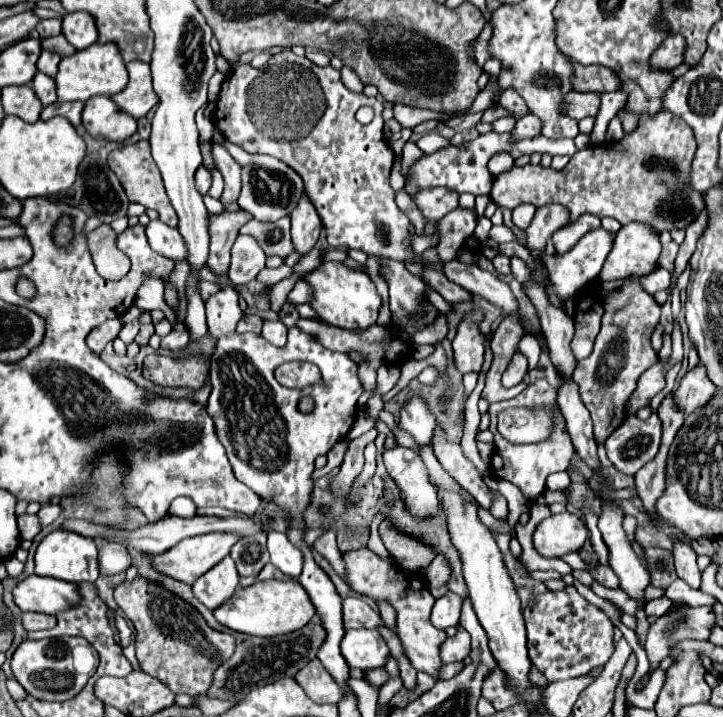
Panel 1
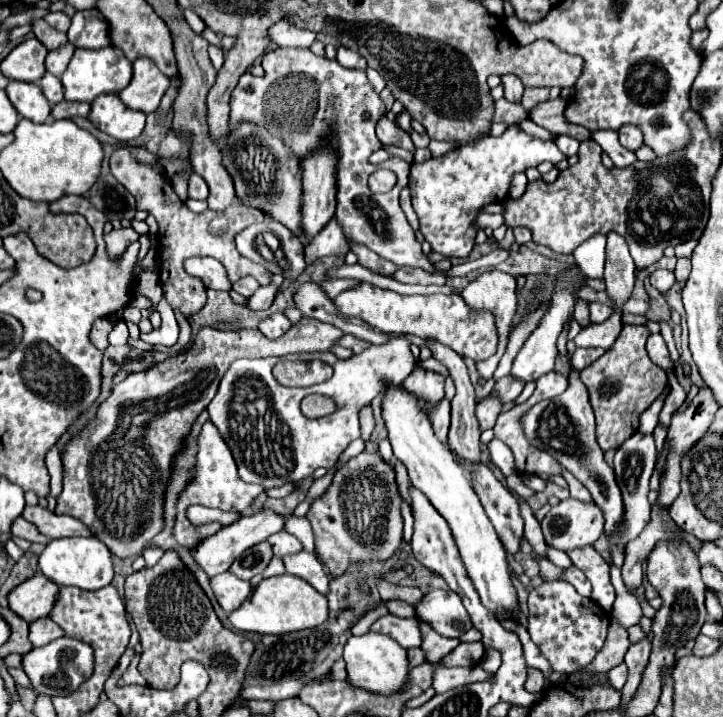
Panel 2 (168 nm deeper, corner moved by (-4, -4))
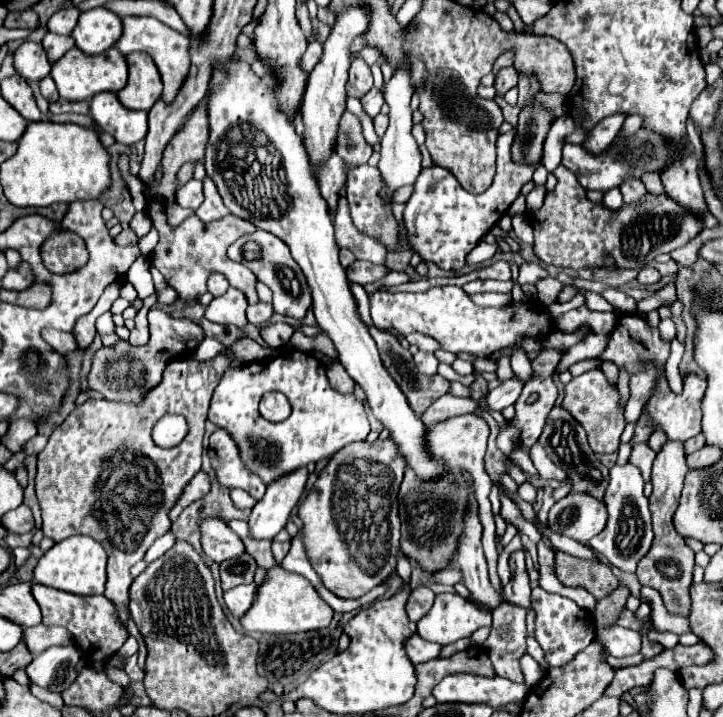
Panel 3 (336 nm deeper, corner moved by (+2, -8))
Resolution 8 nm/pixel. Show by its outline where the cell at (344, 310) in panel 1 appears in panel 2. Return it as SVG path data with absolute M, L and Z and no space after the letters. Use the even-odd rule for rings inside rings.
M368 282L346 290L334 298L334 304L340 308L340 312L348 316L362 318L370 326L378 328L386 334L414 334L424 340L436 340L440 344L450 346L460 356L468 356L472 360L486 360L496 352L498 344L498 332L496 332L496 320L492 312L480 312L468 308L468 304L458 296L402 296L392 290L382 290L376 286L370 286Z

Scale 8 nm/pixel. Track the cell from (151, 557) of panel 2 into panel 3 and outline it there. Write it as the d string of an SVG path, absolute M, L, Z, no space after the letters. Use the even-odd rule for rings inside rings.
M168 532L168 534L164 534L162 538L158 538L150 548L148 548L148 552L146 552L146 556L144 556L144 562L146 564L150 564L150 562L154 562L154 560L158 560L166 550L170 550L172 546L174 546L174 534L172 532Z

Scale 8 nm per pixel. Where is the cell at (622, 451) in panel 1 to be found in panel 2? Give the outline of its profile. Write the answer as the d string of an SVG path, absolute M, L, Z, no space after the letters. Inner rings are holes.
M636 432L636 436L630 436L630 440L626 440L614 456L614 472L616 472L616 482L620 486L622 492L622 500L624 500L624 516L622 516L622 530L618 530L616 534L612 534L612 542L616 546L626 548L628 542L632 542L634 538L638 538L638 534L646 528L646 524L650 522L650 512L652 506L648 502L648 484L650 484L650 476L654 470L654 462L656 462L656 446L654 446L654 436L648 434L640 434Z

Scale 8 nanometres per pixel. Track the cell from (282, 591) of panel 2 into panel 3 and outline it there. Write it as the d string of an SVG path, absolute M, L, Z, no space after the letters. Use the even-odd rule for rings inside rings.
M280 566L268 570L266 580L260 590L256 592L254 604L250 610L240 618L240 624L246 632L270 632L270 634L294 634L306 630L326 628L332 620L334 610L318 596L314 586L298 574L284 572Z

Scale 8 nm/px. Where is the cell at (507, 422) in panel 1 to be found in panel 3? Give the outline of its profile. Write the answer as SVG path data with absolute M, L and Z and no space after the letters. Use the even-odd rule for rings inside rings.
M554 406L550 410L538 442L546 450L548 458L556 466L560 466L566 472L566 476L570 476L568 482L572 484L572 490L588 492L590 496L596 496L596 500L604 500L604 492L606 492L606 484L608 484L608 468L604 468L604 464L600 460L596 460L596 454L588 446L582 424L578 424L578 420L574 420L574 416L570 416L570 412L566 412L566 408Z

